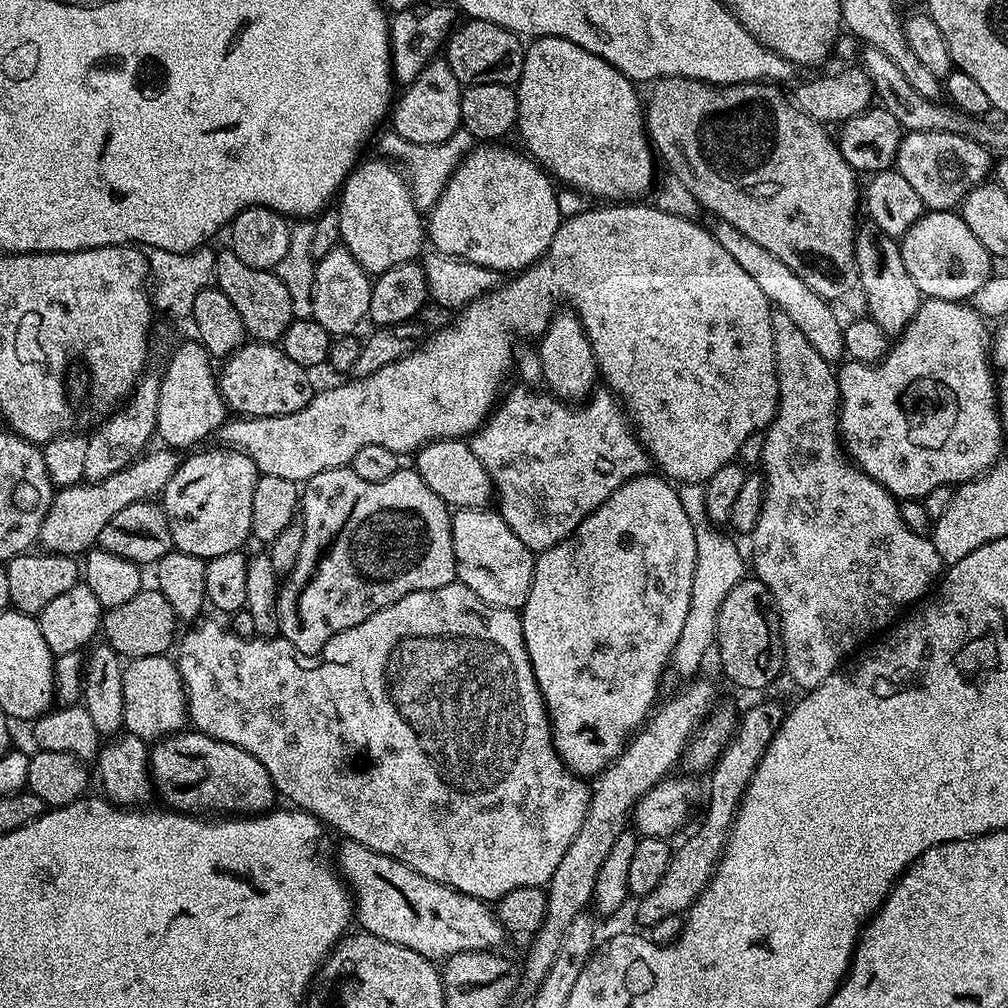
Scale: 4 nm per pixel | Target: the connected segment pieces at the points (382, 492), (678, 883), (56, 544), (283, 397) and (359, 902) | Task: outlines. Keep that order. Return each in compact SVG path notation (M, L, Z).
M348 466L314 474L302 488L302 550L280 586L280 636L302 650L302 654L314 654L334 634L358 626L358 622L378 614L378 610L398 602L398 598L406 598L406 594L457 583L452 517L449 504L438 498L408 466L401 467L386 482L366 482Z
M756 704L748 713L739 717L736 731L732 733L732 740L724 748L716 763L710 769L706 784L706 800L708 809L704 812L704 821L700 829L685 842L681 848L677 847L672 853L670 866L666 866L666 874L662 882L650 890L650 894L639 897L636 903L636 920L639 927L652 928L671 916L683 917L691 908L693 902L700 897L702 890L716 873L716 864L724 852L724 844L728 841L728 833L736 822L736 812L740 808L740 799L748 789L750 778L766 750L766 746L776 733L776 726L782 719L782 708L776 704Z
M160 446L157 452L152 451L145 451L131 464L110 474L110 478L102 482L97 484L81 482L69 488L59 489L50 502L50 510L46 510L46 518L42 522L38 541L39 547L46 552L79 557L99 541L102 526L106 526L106 522L110 522L110 518L114 518L118 510L126 510L126 506L139 500L159 497L170 482L170 478L174 478L178 456L167 446Z
M245 342L218 368L220 396L233 413L250 416L294 414L312 401L309 369L298 366L275 343Z
M350 839L343 841L344 845L334 852L334 864L345 885L354 893L354 916L363 931L374 934L378 938L386 938L386 942L394 942L398 946L406 946L430 961L443 962L454 954L463 952L487 952L499 949L500 943L506 937L499 915L492 912L487 903L470 894L461 894L445 884L434 882L418 870L406 866L392 856L378 854L366 846Z

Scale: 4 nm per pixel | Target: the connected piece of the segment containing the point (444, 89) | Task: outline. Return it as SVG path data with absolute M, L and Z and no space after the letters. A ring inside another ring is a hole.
M433 58L418 74L413 84L407 85L399 93L390 112L391 131L397 136L406 138L406 142L419 144L437 144L446 142L453 134L461 131L460 115L462 114L462 85L454 78L447 59Z

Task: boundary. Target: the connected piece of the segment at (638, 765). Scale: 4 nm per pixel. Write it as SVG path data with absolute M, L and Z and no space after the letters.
M700 679L685 683L688 685L673 700L666 701L664 705L661 703L644 721L640 731L628 741L618 759L599 773L595 781L596 788L594 784L588 797L586 818L582 818L582 826L578 826L574 842L570 842L566 854L562 854L558 870L554 870L546 885L546 918L531 937L532 945L524 956L522 984L528 990L535 989L537 984L544 981L546 974L550 974L550 965L558 955L558 946L562 946L562 938L569 929L570 922L591 905L598 870L602 870L602 862L606 862L606 854L610 854L610 846L614 846L618 834L629 827L632 809L636 807L642 794L665 779L675 769L672 768L675 764L681 763L688 740L717 703L715 686L708 680Z

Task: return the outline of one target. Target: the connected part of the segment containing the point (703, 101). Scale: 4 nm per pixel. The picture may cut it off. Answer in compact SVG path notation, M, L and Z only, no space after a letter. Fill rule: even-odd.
M665 76L663 80L657 80L651 85L652 93L646 96L646 107L644 108L644 122L649 141L654 149L655 155L662 161L669 173L678 176L678 185L685 188L702 207L708 212L713 212L713 217L719 220L730 222L746 238L754 238L758 246L765 250L770 250L774 258L782 258L814 294L818 294L823 300L836 302L839 296L847 294L851 288L855 289L860 283L858 266L856 265L856 230L858 219L856 220L856 204L861 203L862 192L856 189L858 173L848 165L846 158L842 158L840 145L835 139L828 137L828 132L823 123L814 118L810 118L801 108L797 108L791 99L784 97L783 87L772 82L761 82L751 80L745 84L725 84L723 86L713 86L704 83L702 80L691 80L689 76Z

